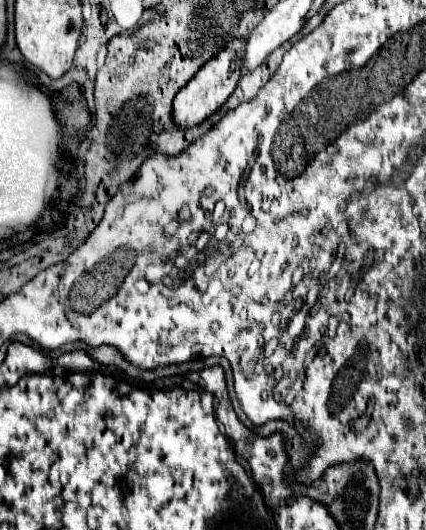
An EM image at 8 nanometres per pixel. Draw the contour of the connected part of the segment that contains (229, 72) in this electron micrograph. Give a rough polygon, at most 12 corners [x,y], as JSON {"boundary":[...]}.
{"boundary":[[244,39],[218,51],[174,101],[174,123],[190,129],[232,95]]}

